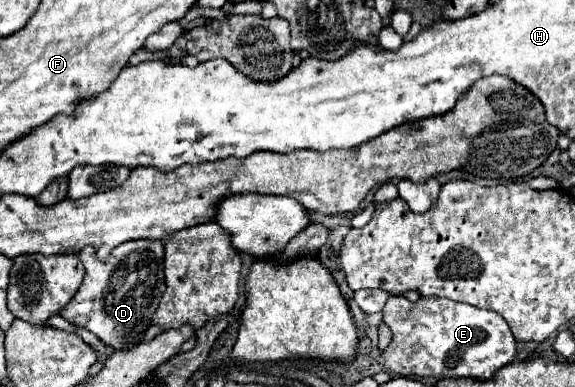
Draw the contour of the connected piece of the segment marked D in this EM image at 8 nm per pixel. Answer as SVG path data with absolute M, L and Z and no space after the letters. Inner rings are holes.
M132 240L126 242L108 256L106 262L96 258L92 246L78 252L86 276L70 304L60 311L68 322L82 326L96 334L104 344L112 348L130 348L130 342L138 338L148 326L158 308L160 296L166 290L164 284L164 242L162 240Z

